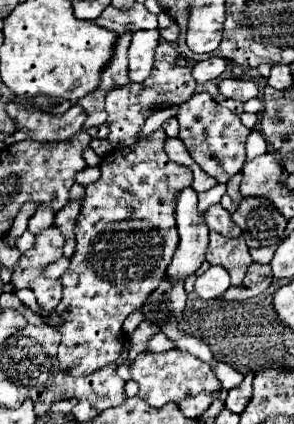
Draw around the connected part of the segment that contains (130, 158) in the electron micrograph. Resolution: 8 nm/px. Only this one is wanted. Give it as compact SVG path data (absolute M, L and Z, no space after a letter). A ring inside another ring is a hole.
M157 129L149 137L141 139L133 147L113 149L105 155L101 167L99 181L85 187L81 215L77 217L77 231L75 231L75 253L71 257L71 265L61 277L63 283L63 299L57 305L55 313L61 319L61 343L59 343L59 369L73 375L89 375L95 369L105 367L107 363L115 363L121 357L121 347L125 343L123 335L123 321L127 315L137 311L147 295L157 289L159 281L163 279L171 257L175 253L177 243L153 243L153 229L173 229L175 227L175 195L183 187L191 185L193 175L189 167L177 165L169 161L163 151L163 141L167 139L163 129Z

